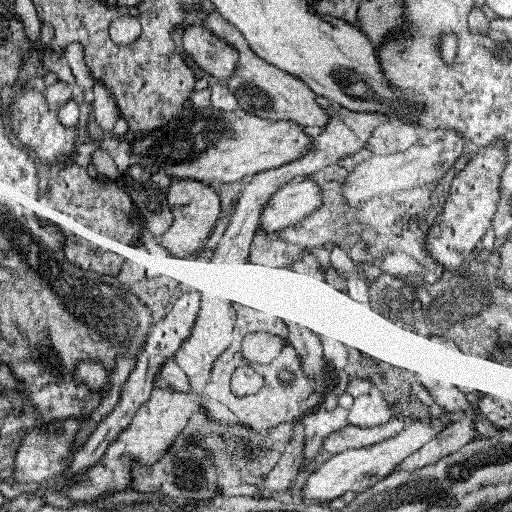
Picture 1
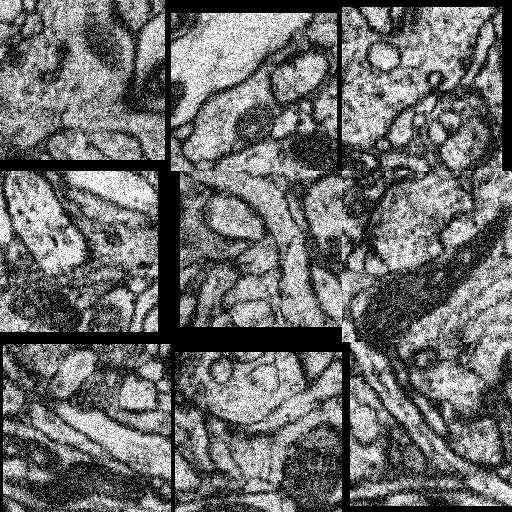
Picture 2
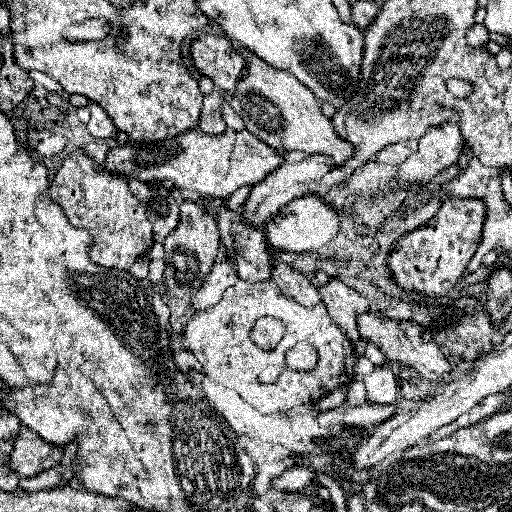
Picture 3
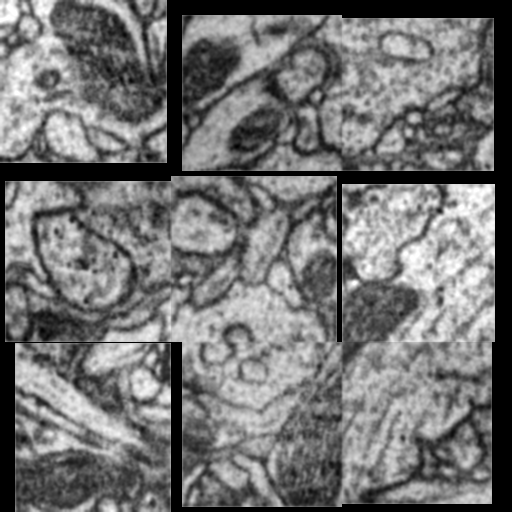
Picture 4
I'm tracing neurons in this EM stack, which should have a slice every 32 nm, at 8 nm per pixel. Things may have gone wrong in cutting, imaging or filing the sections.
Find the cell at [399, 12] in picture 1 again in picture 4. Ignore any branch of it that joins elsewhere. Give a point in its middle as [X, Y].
[142, 3]

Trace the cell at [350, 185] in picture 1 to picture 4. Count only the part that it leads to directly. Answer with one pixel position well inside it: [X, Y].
[64, 136]

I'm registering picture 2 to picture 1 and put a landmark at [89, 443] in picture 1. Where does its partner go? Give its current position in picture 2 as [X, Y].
[425, 424]

